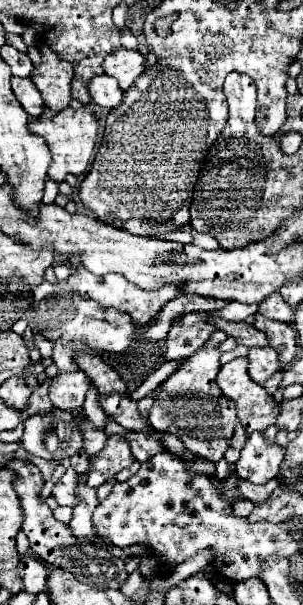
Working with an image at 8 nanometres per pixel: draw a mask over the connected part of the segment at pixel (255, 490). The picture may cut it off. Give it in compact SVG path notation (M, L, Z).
M273 478L271 482L267 482L267 484L253 484L253 482L243 480L243 482L239 484L239 490L241 490L241 494L243 494L247 500L259 504L259 502L267 502L277 486L279 486L279 482L277 482L275 478Z

